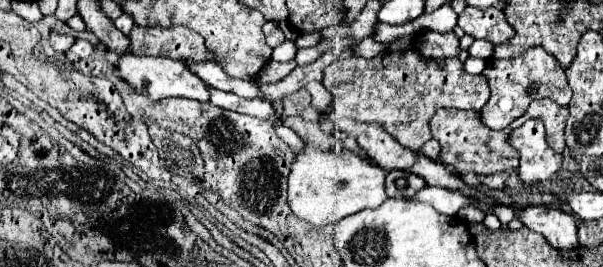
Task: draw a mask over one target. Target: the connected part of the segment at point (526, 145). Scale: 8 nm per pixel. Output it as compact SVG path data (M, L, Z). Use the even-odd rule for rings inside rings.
M528 119L516 127L508 143L518 151L518 177L524 185L534 185L550 179L562 167L562 155L554 153L544 137L544 125L538 119Z

